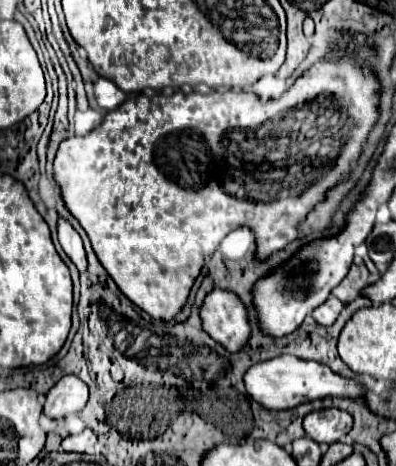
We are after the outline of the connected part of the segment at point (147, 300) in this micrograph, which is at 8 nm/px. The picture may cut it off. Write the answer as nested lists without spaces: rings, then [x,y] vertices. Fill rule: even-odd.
[[[345,61],[343,65],[333,63],[319,63],[309,73],[305,73],[301,79],[295,81],[295,85],[281,95],[275,103],[261,103],[257,95],[253,93],[197,93],[197,91],[177,91],[173,95],[163,95],[163,101],[151,103],[151,101],[123,101],[117,109],[109,111],[99,127],[95,127],[91,133],[83,137],[69,137],[59,143],[57,157],[53,163],[53,179],[57,181],[61,189],[61,197],[69,213],[79,221],[79,225],[89,235],[91,247],[105,267],[105,271],[111,275],[111,279],[117,283],[121,293],[133,301],[139,309],[143,309],[147,315],[151,315],[157,321],[173,321],[178,312],[185,305],[195,279],[201,273],[201,259],[207,257],[211,251],[219,247],[223,237],[233,231],[237,225],[247,225],[253,229],[257,239],[257,251],[259,257],[267,257],[277,249],[283,249],[289,241],[297,239],[297,223],[311,211],[311,207],[325,197],[325,193],[347,175],[349,163],[357,159],[359,149],[365,143],[365,137],[373,123],[377,121],[377,91],[379,83],[369,73],[367,67],[359,67],[357,61]]]

